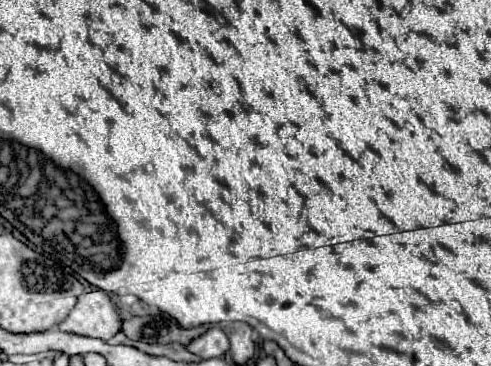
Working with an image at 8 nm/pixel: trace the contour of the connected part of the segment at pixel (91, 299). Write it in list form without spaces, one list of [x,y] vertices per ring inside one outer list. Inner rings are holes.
[[[95,289],[79,295],[77,305],[69,313],[69,317],[59,325],[59,329],[75,335],[109,341],[121,329],[121,321],[109,295],[101,289]]]

